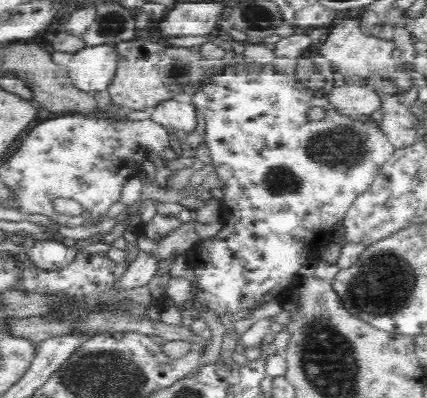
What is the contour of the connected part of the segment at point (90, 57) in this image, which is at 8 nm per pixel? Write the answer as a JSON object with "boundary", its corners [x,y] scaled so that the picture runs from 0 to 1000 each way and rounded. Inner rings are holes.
{"boundary":[[[225,113],[178,133],[155,163],[152,186],[171,219],[225,239],[258,224],[272,193],[279,143],[267,116]]]}

